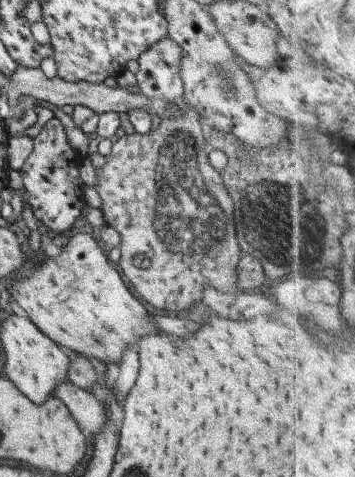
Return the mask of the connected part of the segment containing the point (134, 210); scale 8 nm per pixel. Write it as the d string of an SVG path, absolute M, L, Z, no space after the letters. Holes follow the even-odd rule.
M178 102L177 106L180 106L179 118L163 118L161 117L160 123L156 129L153 129L145 134L133 133L125 134L118 137L117 140L111 145L111 151L104 156L105 164L102 167L95 168L96 189L99 191L99 197L101 199L101 213L104 217L104 223L111 226L120 235L120 258L116 263L116 267L121 267L121 274L127 277L129 283L135 283L130 285L135 289L135 293L143 299L153 299L153 301L147 301L149 305L153 305L155 309L169 309L169 311L182 311L189 309L190 304L194 300L200 299L202 303L202 291L206 287L213 287L215 290L221 292L237 292L236 287L236 265L240 255L242 253L239 244L236 240L235 225L233 219L233 202L230 195L225 191L223 182L219 176L219 172L214 170L208 162L208 145L204 136L204 121L201 119L199 112L193 109L190 105L182 102ZM167 297L173 297L169 305L180 305L179 307L161 307L165 305L163 301L167 301Z

